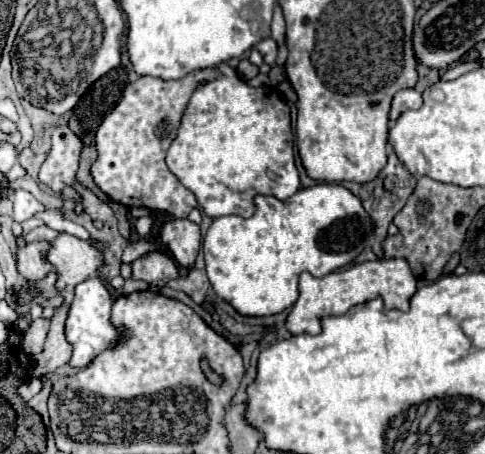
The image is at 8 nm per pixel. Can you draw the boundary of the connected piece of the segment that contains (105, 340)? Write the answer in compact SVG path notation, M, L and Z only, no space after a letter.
M89 278L81 282L75 288L75 300L71 304L68 318L65 324L65 335L73 346L73 353L69 366L71 368L83 368L87 366L99 352L113 346L119 340L119 330L109 324L109 312L111 312L113 296L111 292L101 284L99 278Z

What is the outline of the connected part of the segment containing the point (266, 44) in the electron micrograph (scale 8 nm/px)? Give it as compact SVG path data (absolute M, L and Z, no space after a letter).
M265 38L265 40L261 40L255 48L263 54L265 64L269 64L269 66L275 64L275 60L277 60L277 44L275 44L273 38Z

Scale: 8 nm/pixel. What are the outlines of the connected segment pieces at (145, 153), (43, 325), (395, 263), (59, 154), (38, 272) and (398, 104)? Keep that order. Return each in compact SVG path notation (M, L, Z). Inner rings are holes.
M217 68L195 70L181 80L141 76L125 88L121 102L105 116L97 130L97 162L91 172L97 186L107 192L107 196L127 208L143 206L165 212L171 218L187 218L189 212L197 208L197 198L167 168L165 156L197 84L215 80L215 76L219 76Z
M43 316L31 322L31 326L29 326L29 330L25 332L25 338L23 338L25 352L29 352L29 354L43 352L43 344L47 340L49 324L51 324L51 318L43 318Z
M403 258L397 260L373 260L361 262L347 270L331 272L327 276L315 278L309 272L299 274L299 300L293 304L291 314L287 316L287 330L291 334L319 334L319 320L323 316L343 316L351 306L363 304L377 296L383 298L387 308L407 310L411 296L417 292L417 280L411 274L409 264Z
M59 126L53 132L53 146L39 170L39 182L51 190L61 190L65 186L77 184L81 142L71 132L69 126Z
M47 242L27 244L25 248L19 248L17 252L17 268L21 276L29 282L37 282L45 278L53 268L47 264Z
M401 90L395 94L393 98L393 104L391 104L391 116L389 116L389 124L395 124L395 120L405 112L405 110L415 110L415 108L421 108L423 106L423 98L417 90Z

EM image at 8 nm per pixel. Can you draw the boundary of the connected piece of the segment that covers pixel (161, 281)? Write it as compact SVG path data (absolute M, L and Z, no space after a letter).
M149 252L131 264L133 280L145 280L151 290L159 292L169 280L179 278L175 260L163 252Z

